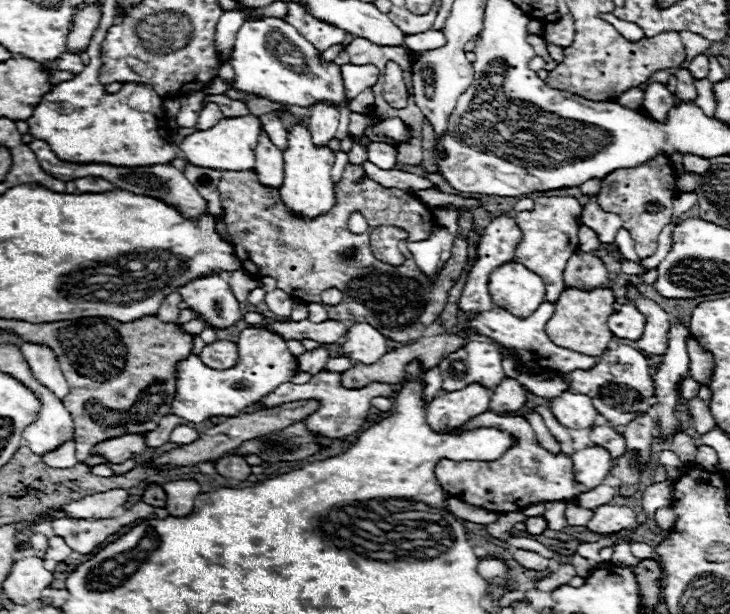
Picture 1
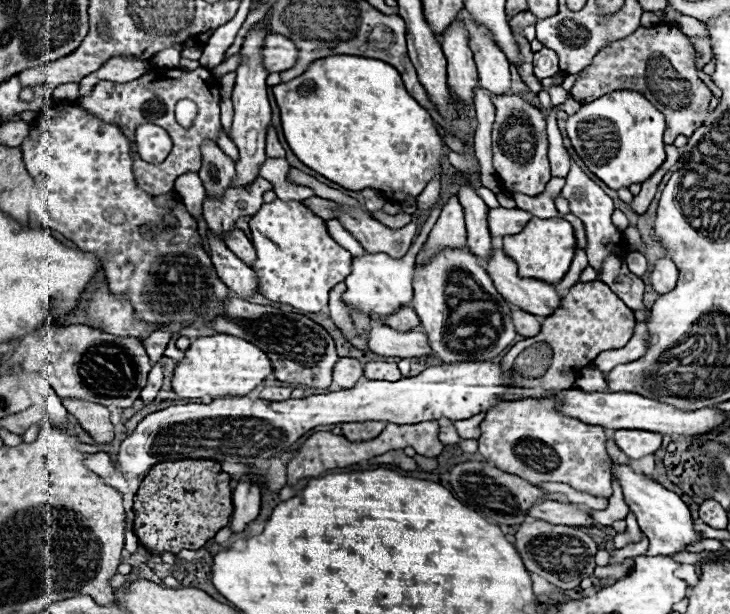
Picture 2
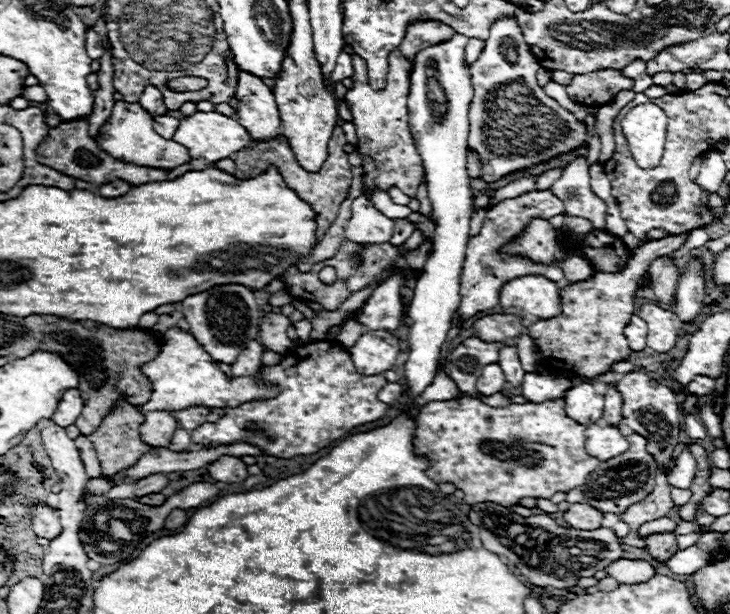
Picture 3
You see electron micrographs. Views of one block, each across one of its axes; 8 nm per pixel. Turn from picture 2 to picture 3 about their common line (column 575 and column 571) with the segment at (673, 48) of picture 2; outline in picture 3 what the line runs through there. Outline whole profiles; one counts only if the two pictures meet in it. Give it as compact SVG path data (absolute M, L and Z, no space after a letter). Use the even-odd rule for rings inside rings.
M596 70L590 74L574 76L572 84L566 86L566 92L572 100L584 104L606 104L620 90L632 88L632 80L622 76L620 70Z

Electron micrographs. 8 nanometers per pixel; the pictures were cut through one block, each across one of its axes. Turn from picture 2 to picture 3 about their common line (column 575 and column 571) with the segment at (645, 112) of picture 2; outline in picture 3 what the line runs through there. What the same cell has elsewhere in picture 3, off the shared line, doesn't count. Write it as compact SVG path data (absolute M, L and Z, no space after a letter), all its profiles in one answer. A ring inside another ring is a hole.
M514 18L498 20L478 60L470 66L474 100L470 104L468 146L482 158L482 180L494 182L518 168L540 164L586 144L586 126L544 94L536 82L540 64L522 40Z

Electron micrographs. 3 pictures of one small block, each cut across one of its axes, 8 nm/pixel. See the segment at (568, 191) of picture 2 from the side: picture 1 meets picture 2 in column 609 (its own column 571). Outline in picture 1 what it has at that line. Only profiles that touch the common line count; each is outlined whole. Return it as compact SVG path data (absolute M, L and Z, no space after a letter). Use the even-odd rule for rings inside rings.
M538 196L534 198L534 210L516 214L518 226L524 232L516 250L516 260L544 280L546 302L556 302L564 290L564 268L570 256L578 250L578 230L582 226L580 218L582 204L572 196Z

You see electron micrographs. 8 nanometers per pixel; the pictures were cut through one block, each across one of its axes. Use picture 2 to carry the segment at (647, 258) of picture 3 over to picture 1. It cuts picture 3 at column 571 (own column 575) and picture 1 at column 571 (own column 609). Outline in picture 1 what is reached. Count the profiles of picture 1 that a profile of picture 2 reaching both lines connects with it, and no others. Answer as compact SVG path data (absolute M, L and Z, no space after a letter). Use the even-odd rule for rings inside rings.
M606 286L594 288L594 290L578 290L578 288L566 288L562 290L558 302L554 302L554 314L550 322L546 322L546 334L550 342L556 346L574 350L578 354L594 356L598 358L604 354L604 350L610 348L612 332L608 330L608 316L614 314L614 292Z

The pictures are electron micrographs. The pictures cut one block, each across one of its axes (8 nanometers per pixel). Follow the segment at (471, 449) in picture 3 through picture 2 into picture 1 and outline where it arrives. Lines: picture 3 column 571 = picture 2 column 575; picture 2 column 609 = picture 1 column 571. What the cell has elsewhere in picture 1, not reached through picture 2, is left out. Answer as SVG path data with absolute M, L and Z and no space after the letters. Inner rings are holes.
M482 412L474 416L468 424L462 428L452 428L448 434L462 434L468 430L478 430L480 426L496 426L498 430L506 430L514 436L514 446L502 454L502 458L492 462L480 462L480 460L440 460L436 464L436 478L446 494L456 496L462 502L468 502L472 506L486 508L490 512L508 512L508 502L516 504L520 510L538 504L538 502L556 502L566 500L572 496L582 494L582 484L576 482L572 472L572 458L566 454L550 454L538 444L538 438L532 430L532 426L516 414L494 414L494 412Z

